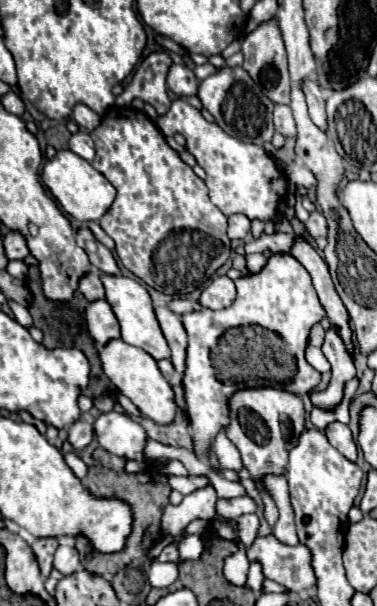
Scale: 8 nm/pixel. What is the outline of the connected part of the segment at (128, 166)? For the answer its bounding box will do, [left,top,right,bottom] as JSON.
[90,106,230,296]

